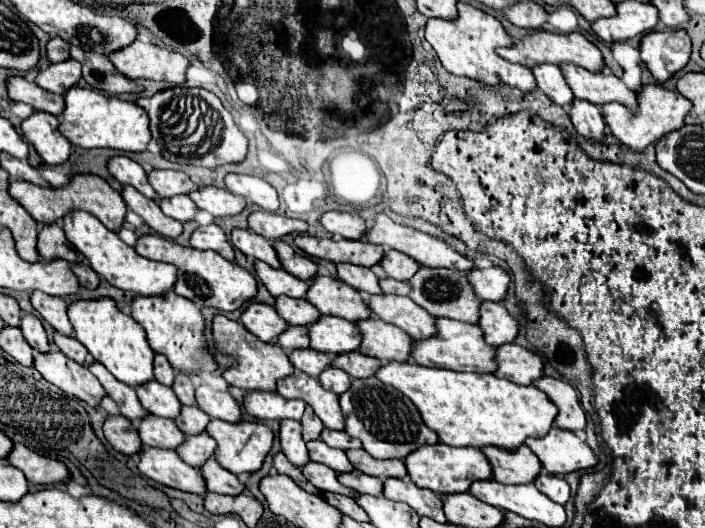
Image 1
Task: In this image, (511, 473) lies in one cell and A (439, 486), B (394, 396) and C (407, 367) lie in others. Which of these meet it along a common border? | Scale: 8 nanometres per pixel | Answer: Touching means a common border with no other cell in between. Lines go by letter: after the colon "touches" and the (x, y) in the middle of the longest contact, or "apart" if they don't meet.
A: touches (488, 461)
B: apart
C: touches (501, 447)

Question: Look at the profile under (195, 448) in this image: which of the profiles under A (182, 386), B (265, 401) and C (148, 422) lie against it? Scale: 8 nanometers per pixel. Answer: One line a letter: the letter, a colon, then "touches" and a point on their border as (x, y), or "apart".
A: apart
B: apart
C: touches (180, 442)

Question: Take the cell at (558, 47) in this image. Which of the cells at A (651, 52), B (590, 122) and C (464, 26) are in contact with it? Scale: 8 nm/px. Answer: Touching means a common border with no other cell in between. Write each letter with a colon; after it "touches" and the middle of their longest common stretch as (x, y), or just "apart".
A: apart
B: apart
C: touches (508, 60)

